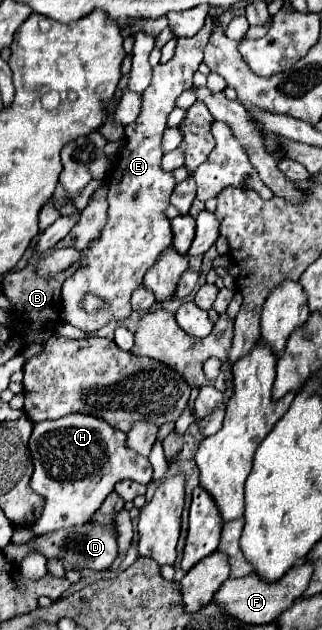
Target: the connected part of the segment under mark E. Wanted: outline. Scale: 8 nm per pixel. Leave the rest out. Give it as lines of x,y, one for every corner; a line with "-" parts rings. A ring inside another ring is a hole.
208,16
205,24
192,38
180,38
174,56
166,64
154,66
154,78
148,90
142,94
140,114
132,124
126,126
126,146
118,154
118,162
110,172
107,181
110,204
108,222
102,230
102,236
92,242
86,254
86,266
80,268
72,278
68,278
62,286
62,302
66,322
86,330
96,332
112,320
124,320
130,316
130,296
140,286
146,270
158,260
158,256
172,244
170,220
166,218
166,208
170,204
170,194
176,186
174,174
164,172
162,162
162,134
168,128
168,114
176,106
176,98
192,88
192,76
202,62
202,52
208,38
214,30
214,18
-
86,294
102,298
102,310
96,314
88,314
82,310
82,300

